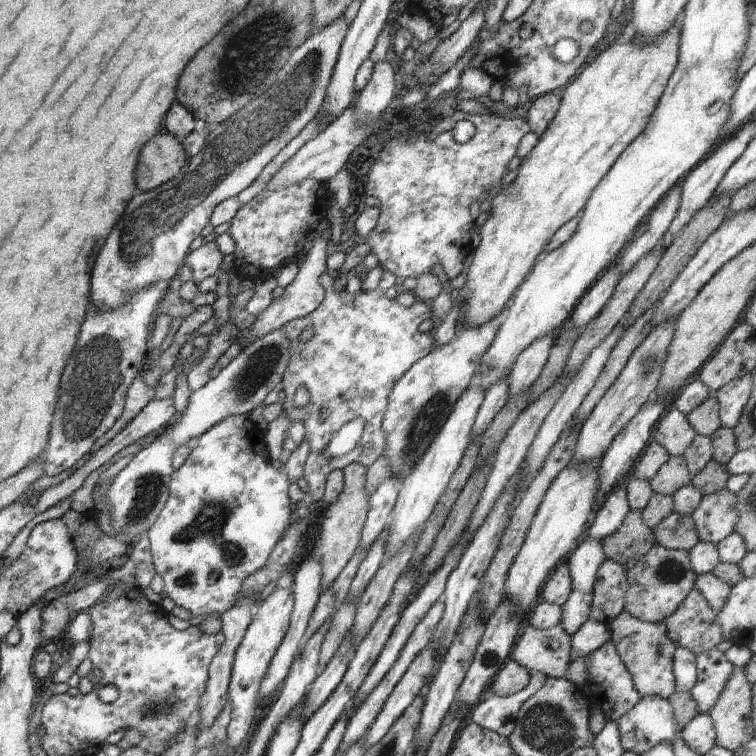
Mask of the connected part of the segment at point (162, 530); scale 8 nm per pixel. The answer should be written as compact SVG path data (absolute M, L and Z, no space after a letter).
M250 413L230 416L226 420L221 420L208 430L202 436L197 438L195 447L188 455L188 458L173 471L169 482L168 499L164 508L160 511L156 522L149 528L148 540L150 540L150 554L154 564L155 574L162 577L164 590L168 594L168 598L174 601L176 606L180 606L191 612L192 616L198 617L210 613L224 614L228 612L235 604L238 598L238 592L244 584L244 580L252 574L256 574L260 568L264 568L264 564L268 562L268 558L273 552L276 543L284 536L286 528L288 528L294 519L295 506L287 494L288 480L286 475L286 464L282 464L278 469L273 468L272 462L267 458L265 452L265 439L261 428L257 423L250 419Z

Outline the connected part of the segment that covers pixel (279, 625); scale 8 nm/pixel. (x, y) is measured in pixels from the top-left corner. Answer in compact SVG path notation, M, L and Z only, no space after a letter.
M276 587L265 600L260 600L256 606L250 626L246 629L246 634L236 649L227 694L232 710L230 722L226 728L226 738L228 738L226 742L232 750L238 748L242 744L242 740L246 738L258 706L258 694L260 694L262 679L266 676L270 661L274 658L278 646L288 632L293 606L293 592L282 587Z

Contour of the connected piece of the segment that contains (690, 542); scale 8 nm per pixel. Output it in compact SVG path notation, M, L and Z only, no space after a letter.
M670 513L658 526L653 528L655 544L668 550L689 550L700 542L694 519L691 515Z

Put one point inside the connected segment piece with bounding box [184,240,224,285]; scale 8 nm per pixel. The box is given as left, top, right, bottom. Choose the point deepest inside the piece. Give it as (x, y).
(205, 261)

